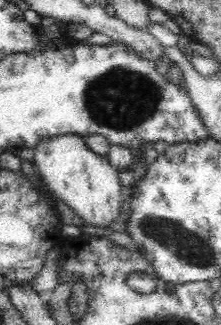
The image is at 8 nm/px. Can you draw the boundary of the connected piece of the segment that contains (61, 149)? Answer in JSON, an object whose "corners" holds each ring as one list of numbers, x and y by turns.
{"corners":[[68,134,62,137,37,140,32,159,48,190,62,200,84,224,114,230,114,222,127,214,124,204,119,173,112,168,105,157,94,154,86,147,82,137]]}

